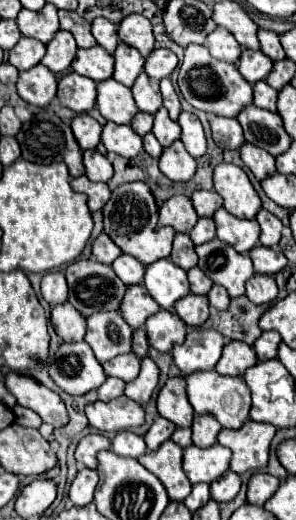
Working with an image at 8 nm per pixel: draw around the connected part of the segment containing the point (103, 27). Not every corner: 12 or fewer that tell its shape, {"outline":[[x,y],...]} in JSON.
{"outline":[[95,18],[93,32],[99,46],[115,52],[117,28],[107,18]]}

